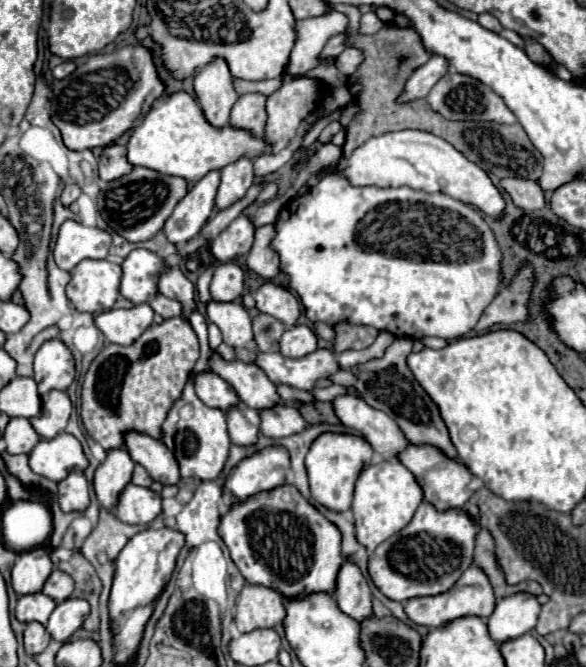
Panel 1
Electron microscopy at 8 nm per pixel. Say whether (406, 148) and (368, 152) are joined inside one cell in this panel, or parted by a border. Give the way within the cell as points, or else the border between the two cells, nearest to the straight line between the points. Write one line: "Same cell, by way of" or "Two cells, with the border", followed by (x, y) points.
Same cell, by way of (387, 153)

